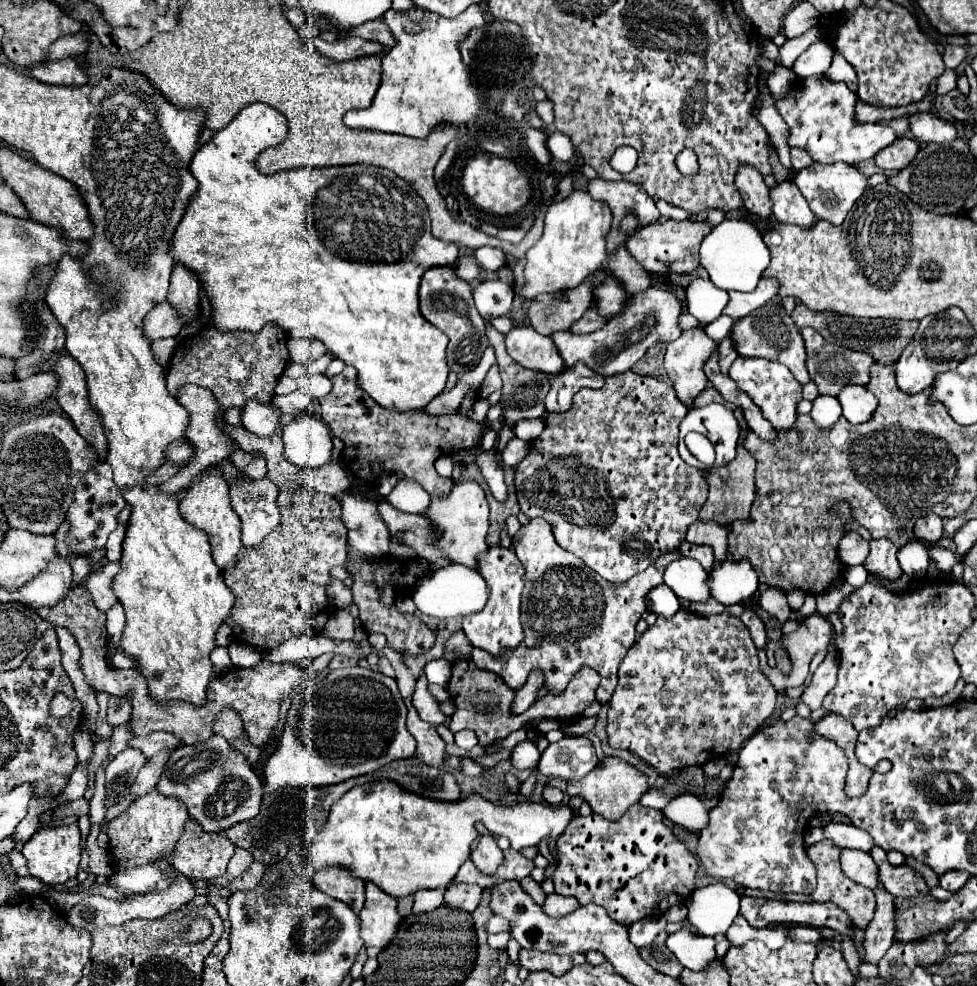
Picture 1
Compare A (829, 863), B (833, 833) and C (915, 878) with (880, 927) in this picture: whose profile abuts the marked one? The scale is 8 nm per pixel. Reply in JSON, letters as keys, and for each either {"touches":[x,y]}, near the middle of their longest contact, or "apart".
{"A":{"touches":[874,909]},"B":"apart","C":{"touches":[887,889]}}

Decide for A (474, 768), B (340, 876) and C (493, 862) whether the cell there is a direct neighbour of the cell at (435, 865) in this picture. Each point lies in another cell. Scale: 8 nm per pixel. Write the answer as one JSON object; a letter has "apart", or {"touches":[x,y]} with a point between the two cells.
{"A":"apart","B":{"touches":[345,867]},"C":{"touches":[486,834]}}

